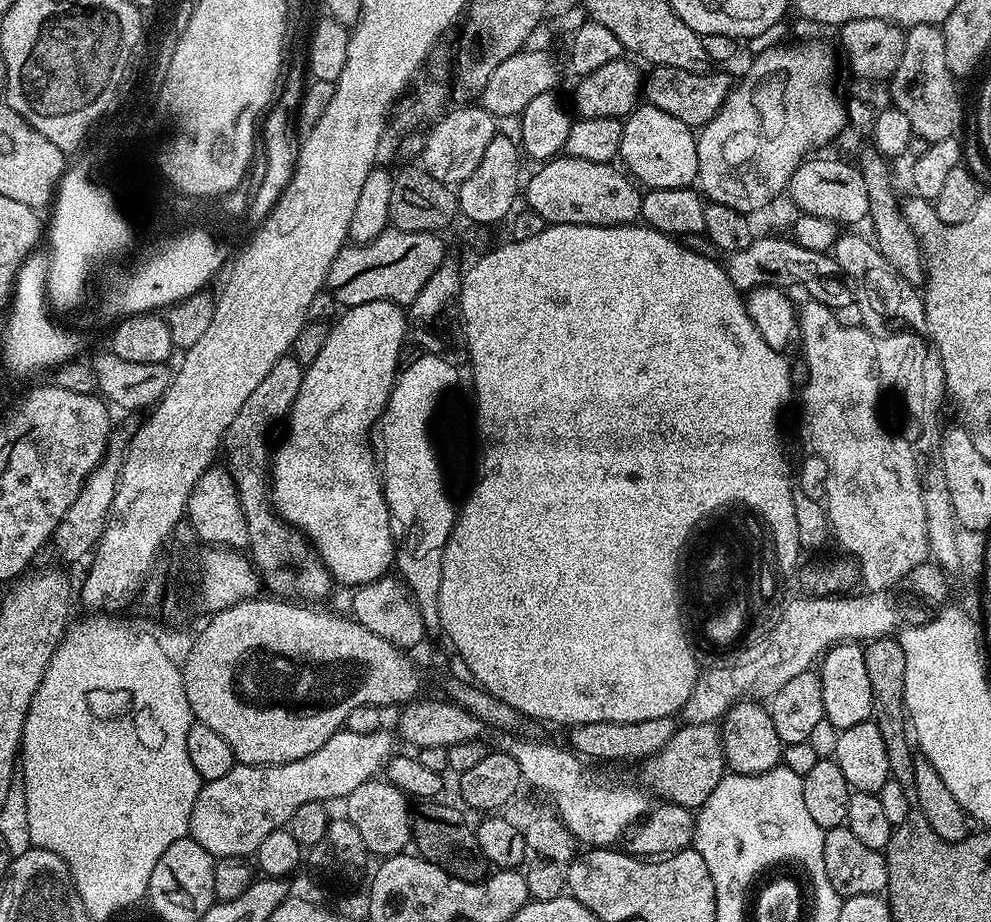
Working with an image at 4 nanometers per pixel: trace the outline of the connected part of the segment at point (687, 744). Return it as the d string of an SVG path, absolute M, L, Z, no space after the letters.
M681 723L674 738L666 742L653 756L643 761L644 780L653 793L660 795L669 804L677 804L689 810L698 810L714 792L714 786L726 774L724 751L720 733L715 723L692 725Z

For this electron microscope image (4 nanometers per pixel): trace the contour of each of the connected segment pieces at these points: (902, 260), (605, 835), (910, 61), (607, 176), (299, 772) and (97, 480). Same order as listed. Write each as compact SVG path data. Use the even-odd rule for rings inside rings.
M865 144L865 148L860 152L858 167L862 182L866 182L868 220L870 225L872 224L871 235L874 237L876 249L904 281L913 286L919 285L926 276L926 261L913 225L904 219L901 203L896 202L896 194L892 190L892 172L888 169L889 157L883 156L875 144Z
M501 735L499 747L508 752L514 758L514 762L518 762L518 770L523 783L527 787L529 784L530 787L537 788L556 807L555 815L572 831L581 845L593 848L610 848L619 845L619 840L621 843L625 839L629 829L639 824L648 815L650 811L649 793L639 783L637 783L638 785L631 784L628 780L615 780L614 777L607 776L604 772L595 772L592 769L595 767L589 766L567 747L558 748L554 744L539 744L536 740L519 740L516 736L518 735Z
M919 24L907 29L902 62L898 62L890 78L890 87L891 103L898 110L902 110L902 114L906 114L913 137L920 139L921 136L924 142L933 144L959 133L964 108L960 105L960 92L955 83L957 81L946 66L943 31L934 24Z
M561 154L555 160L541 163L537 167L540 169L529 180L527 177L527 207L539 214L545 225L577 224L613 228L619 224L637 223L640 220L641 189L616 167L615 163L586 162L582 158Z
M347 730L335 732L314 754L306 754L306 758L298 758L298 762L285 764L258 764L235 763L230 774L222 774L222 778L201 783L200 793L190 814L188 836L202 846L213 858L221 856L251 857L262 846L262 838L266 834L274 834L274 830L285 827L289 823L296 808L306 802L331 802L330 800L343 801L351 792L358 790L362 782L373 779L376 772L385 767L392 759L392 736L387 730L374 734L354 734Z
M120 430L113 431L109 442L108 451L104 454L104 461L88 476L84 488L78 498L74 498L74 506L66 510L62 522L58 522L54 533L54 545L56 552L64 560L80 560L89 555L100 541L100 535L104 533L104 527L108 524L108 515L114 502L114 494L118 490L118 482L124 465L126 445L130 439L129 433Z

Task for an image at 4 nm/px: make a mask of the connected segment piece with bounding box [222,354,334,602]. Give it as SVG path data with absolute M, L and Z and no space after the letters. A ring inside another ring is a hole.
M292 354L283 356L278 362L274 362L274 367L270 369L270 374L262 378L260 385L254 389L254 394L246 398L246 403L242 405L242 410L230 422L228 433L224 436L222 445L223 451L228 451L228 461L226 467L230 475L234 478L234 484L238 490L238 498L242 502L242 510L246 514L246 530L248 531L248 547L250 559L256 565L257 572L260 573L260 579L263 587L268 588L273 597L289 602L320 602L331 594L334 589L332 575L328 573L328 567L322 562L322 558L316 553L315 548L308 542L307 536L300 529L295 528L293 524L287 524L286 521L278 515L275 508L272 507L272 498L270 495L270 473L272 470L272 458L274 455L274 439L272 440L272 431L276 428L276 423L283 421L287 417L289 410L292 409L294 398L298 398L298 390L302 386L305 365L299 363Z

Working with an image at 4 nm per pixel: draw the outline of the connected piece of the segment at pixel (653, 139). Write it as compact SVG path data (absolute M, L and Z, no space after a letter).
M640 106L623 121L623 126L619 159L624 160L625 165L623 164L623 167L630 173L633 181L639 182L645 189L687 188L697 183L697 133L689 128L686 122L674 118L674 114L666 114L666 110L658 110L651 106Z

